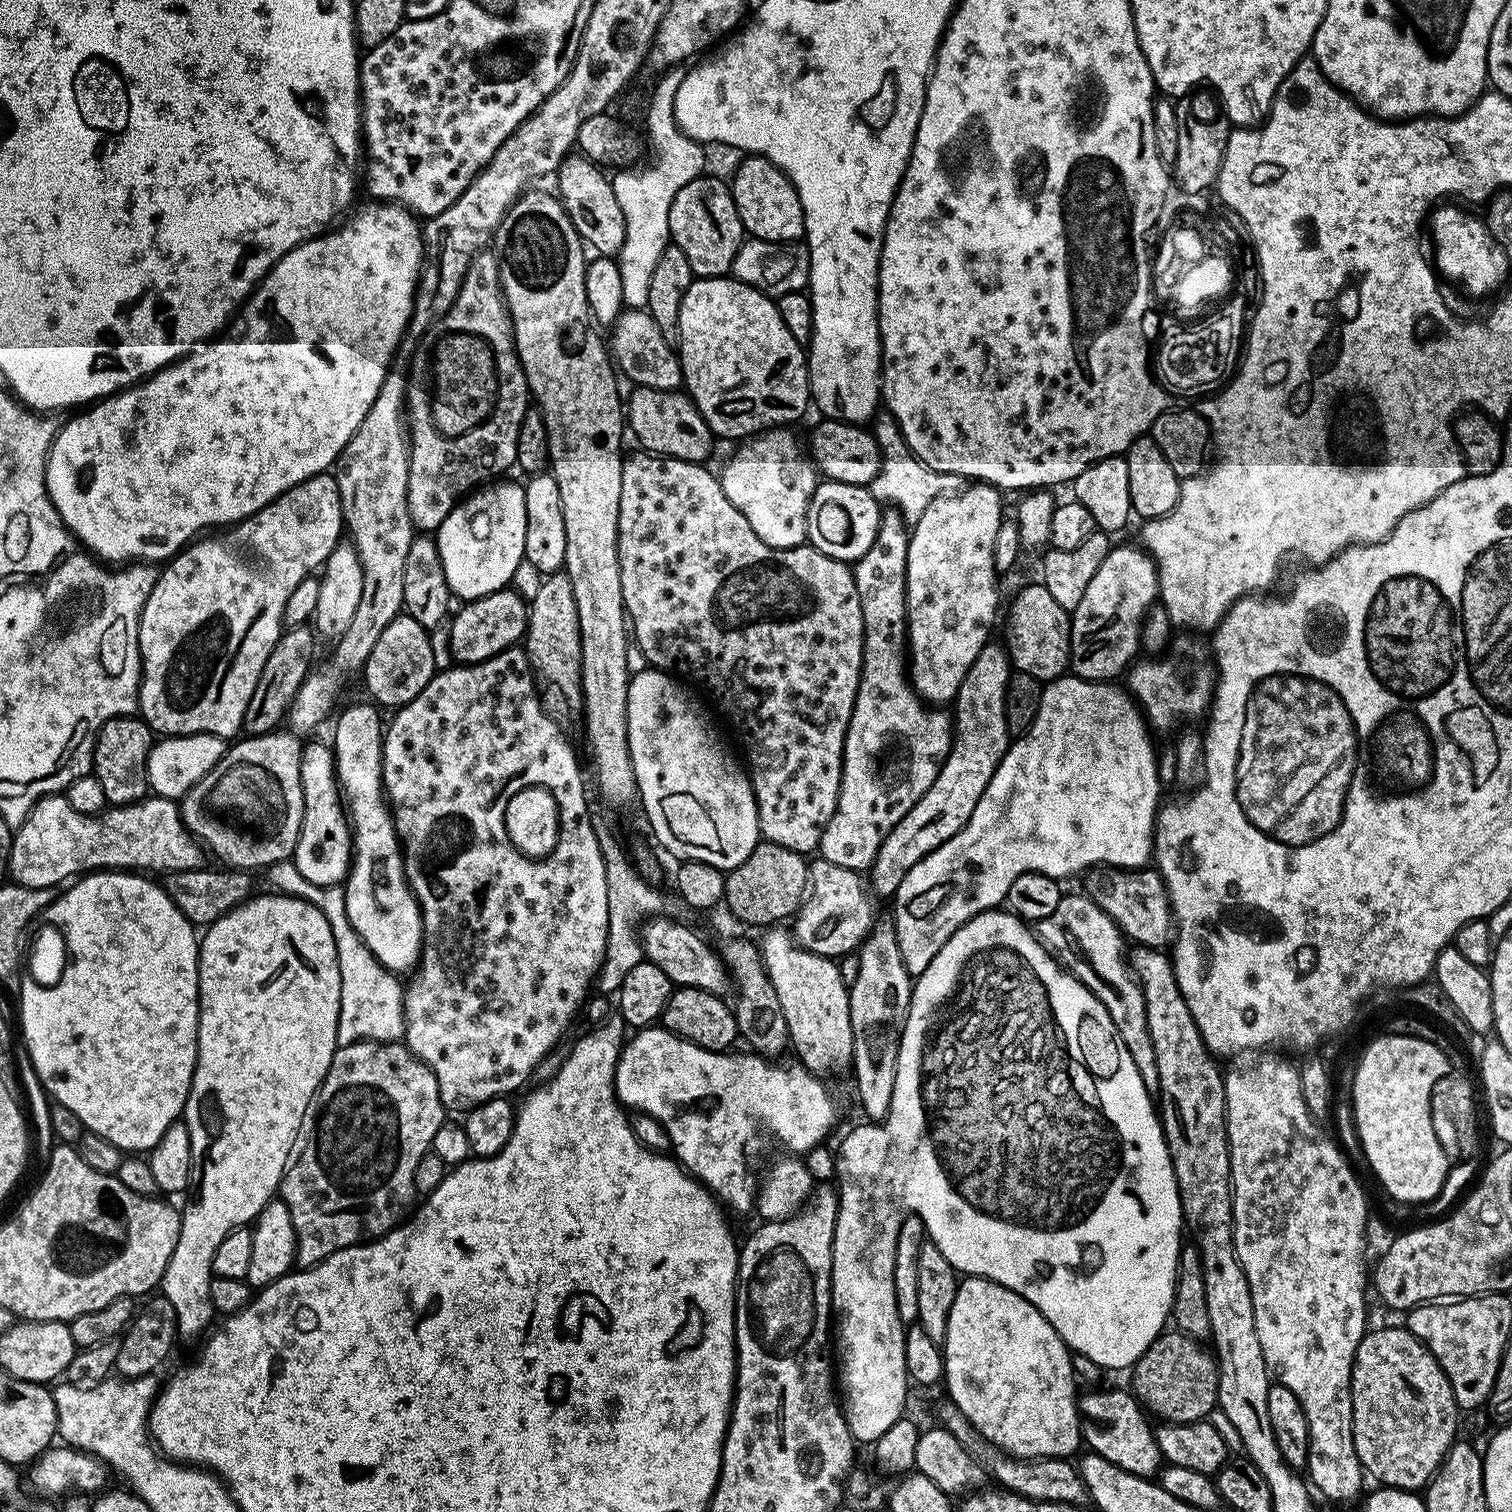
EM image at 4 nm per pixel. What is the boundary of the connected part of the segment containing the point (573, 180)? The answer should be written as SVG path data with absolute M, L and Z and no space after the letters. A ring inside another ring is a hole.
M569 154L555 173L555 191L585 245L601 257L616 258L626 242L626 218L622 206L618 206L618 198L614 198L612 181L607 175L604 177L603 171L605 169L599 163L593 163L583 154Z

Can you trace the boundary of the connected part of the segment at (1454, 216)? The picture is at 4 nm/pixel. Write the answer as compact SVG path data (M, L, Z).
M1446 205L1435 207L1428 219L1434 244L1432 258L1439 275L1460 283L1472 296L1482 296L1503 287L1510 272L1510 254L1499 242L1490 241L1480 224L1469 219L1456 205Z

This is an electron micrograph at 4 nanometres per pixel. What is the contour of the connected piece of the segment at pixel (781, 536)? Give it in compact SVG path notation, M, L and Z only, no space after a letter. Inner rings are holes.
M784 426L767 429L751 438L745 439L744 444L736 452L736 457L725 466L724 472L719 473L720 485L742 510L742 518L750 522L750 530L762 538L772 548L799 548L808 539L808 507L818 483L818 469L806 455L806 448L800 445L798 437Z

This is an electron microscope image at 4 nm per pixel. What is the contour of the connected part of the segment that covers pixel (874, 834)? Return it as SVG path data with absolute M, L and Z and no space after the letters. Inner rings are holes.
M895 506L885 507L880 513L880 525L878 526L878 534L874 538L874 546L870 546L870 550L866 550L866 554L862 554L862 558L855 561L854 567L852 568L852 577L858 586L858 596L862 602L862 614L864 615L864 661L862 662L862 670L860 671L858 694L856 695L854 710L852 711L852 717L848 723L848 733L846 734L846 742L844 743L844 761L842 762L842 778L840 779L838 806L834 810L834 814L830 818L826 830L822 830L818 856L819 859L825 860L826 862L834 862L834 866L846 866L850 870L859 873L871 869L874 858L878 854L878 850L882 846L886 834L890 834L890 830L911 808L913 808L918 802L918 798L922 798L922 794L926 794L926 790L930 790L934 778L938 778L940 768L943 766L946 757L948 757L949 750L952 749L952 737L954 735L953 717L949 715L949 713L948 716L944 713L947 711L933 710L925 701L921 700L920 697L916 695L916 689L913 688L910 679L909 669L906 667L906 645L908 642L906 550L908 549L909 535L910 525L904 520L900 509Z

